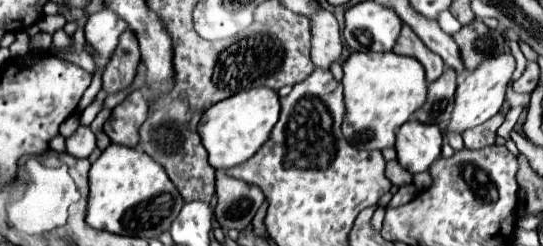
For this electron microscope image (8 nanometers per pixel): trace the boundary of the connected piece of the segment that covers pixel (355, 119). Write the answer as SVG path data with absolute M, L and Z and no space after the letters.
M353 53L343 63L347 119L343 135L357 149L385 149L395 145L397 129L427 101L425 69L417 59L387 53Z

